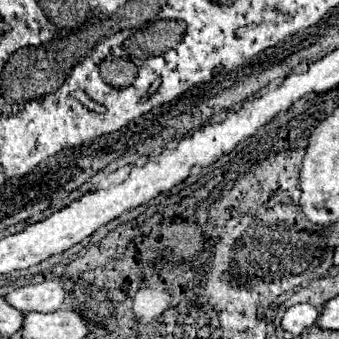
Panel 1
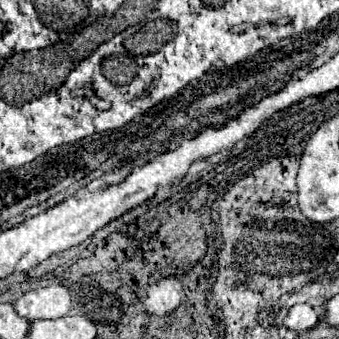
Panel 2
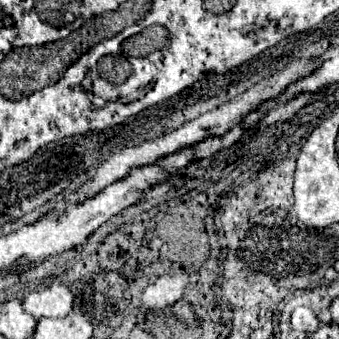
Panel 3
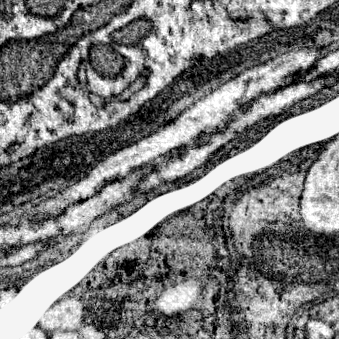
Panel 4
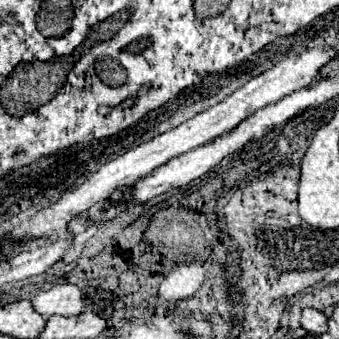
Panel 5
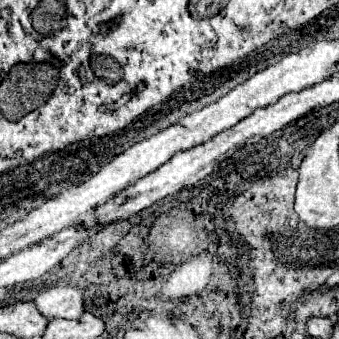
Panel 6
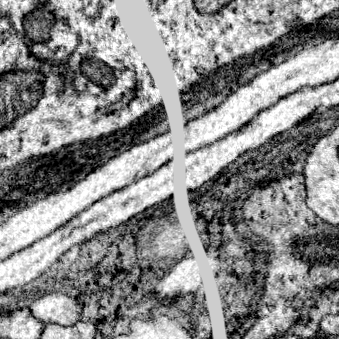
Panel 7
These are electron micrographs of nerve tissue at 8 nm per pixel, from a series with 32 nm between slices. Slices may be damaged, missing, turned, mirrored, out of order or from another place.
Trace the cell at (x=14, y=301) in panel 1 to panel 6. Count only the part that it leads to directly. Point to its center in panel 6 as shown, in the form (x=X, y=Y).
(x=62, y=302)

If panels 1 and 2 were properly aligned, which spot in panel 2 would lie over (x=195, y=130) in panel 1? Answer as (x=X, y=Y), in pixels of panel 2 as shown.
(x=196, y=128)

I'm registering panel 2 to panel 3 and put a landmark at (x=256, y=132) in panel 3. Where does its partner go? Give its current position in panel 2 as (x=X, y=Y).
(x=257, y=131)

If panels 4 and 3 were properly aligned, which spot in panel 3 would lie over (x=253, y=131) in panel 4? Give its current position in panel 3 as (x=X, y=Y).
(x=258, y=144)

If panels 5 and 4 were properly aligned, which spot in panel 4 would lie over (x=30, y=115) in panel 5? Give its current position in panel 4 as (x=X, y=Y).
(x=21, y=105)

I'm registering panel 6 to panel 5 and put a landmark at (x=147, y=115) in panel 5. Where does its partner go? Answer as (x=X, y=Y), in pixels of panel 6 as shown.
(x=147, y=112)

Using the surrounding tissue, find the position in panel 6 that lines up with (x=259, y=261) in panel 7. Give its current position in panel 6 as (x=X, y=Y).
(x=252, y=265)

